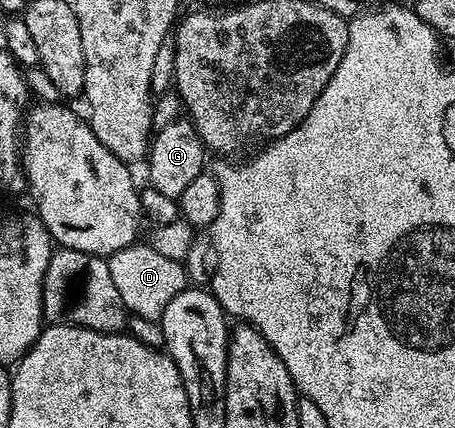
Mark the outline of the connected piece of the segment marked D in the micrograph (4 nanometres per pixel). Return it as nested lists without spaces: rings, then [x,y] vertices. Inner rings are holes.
[[[131,245],[124,250],[107,258],[109,272],[120,291],[121,300],[124,301],[127,312],[142,319],[159,320],[168,301],[179,292],[187,290],[189,278],[186,276],[184,265],[173,256],[164,255],[152,245],[138,247]]]

